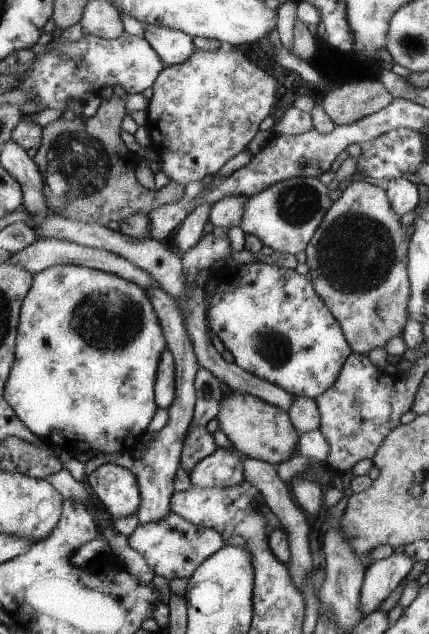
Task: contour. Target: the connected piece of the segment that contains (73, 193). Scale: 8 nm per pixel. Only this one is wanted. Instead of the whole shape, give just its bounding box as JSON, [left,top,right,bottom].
[32,93,184,227]

